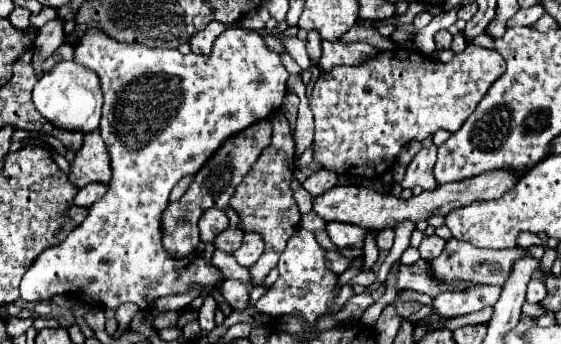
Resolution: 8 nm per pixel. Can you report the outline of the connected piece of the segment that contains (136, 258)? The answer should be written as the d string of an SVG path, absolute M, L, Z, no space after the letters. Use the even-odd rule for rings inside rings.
M89 27L81 43L75 47L75 61L91 67L101 79L105 107L99 133L111 155L113 177L107 193L89 207L87 219L71 231L63 243L43 251L27 269L21 279L21 299L37 303L53 295L73 293L85 303L99 303L103 309L117 309L123 303L135 303L141 311L147 311L153 307L155 299L187 293L193 285L221 285L225 275L211 261L205 261L197 253L173 257L165 251L161 215L169 205L171 189L181 177L195 175L229 137L279 111L283 97L287 95L289 77L281 63L281 55L265 45L261 33L233 27L219 35L211 55L181 55L173 49L119 43L103 31Z

